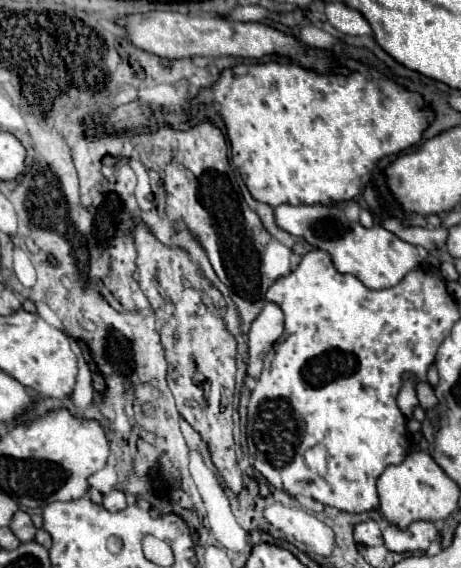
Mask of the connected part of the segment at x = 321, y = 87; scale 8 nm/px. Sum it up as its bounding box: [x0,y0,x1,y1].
[187,62,435,206]

